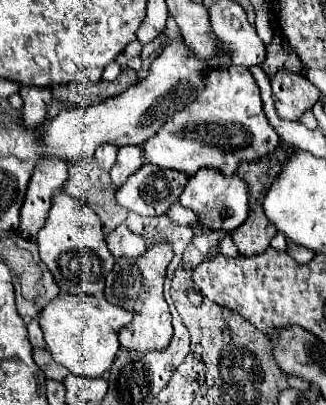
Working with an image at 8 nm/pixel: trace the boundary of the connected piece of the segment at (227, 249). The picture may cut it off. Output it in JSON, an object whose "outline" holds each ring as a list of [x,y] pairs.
{"outline":[[[225,236],[225,238],[223,238],[217,249],[211,251],[207,258],[208,259],[213,259],[218,255],[223,255],[226,257],[236,257],[238,256],[238,251],[237,251],[237,247],[235,246],[232,237],[231,236]]]}

